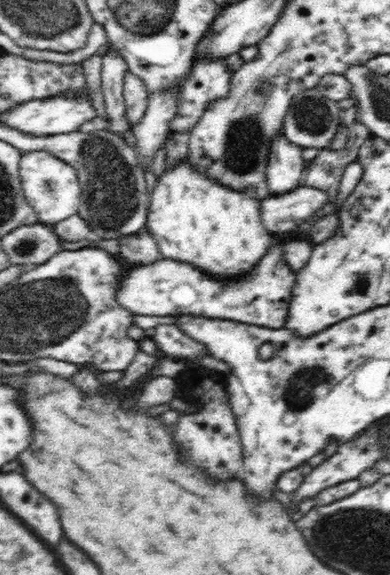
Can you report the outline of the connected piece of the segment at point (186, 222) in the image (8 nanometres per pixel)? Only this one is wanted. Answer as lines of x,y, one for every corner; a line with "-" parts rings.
189,156
184,159
177,167
174,167
171,171
165,171
161,177
156,180
155,187
150,196
148,212
147,212
147,226
146,230
150,231
150,234
154,237
158,248
162,253
163,258
168,260
175,260
176,262
186,262
191,264
194,268
201,270
204,274
207,274
210,278
217,278
217,280
232,280
232,278
238,278
238,276
244,276
248,274
250,270
253,270
254,266
262,260
262,256
266,254
266,250
274,244
274,236
271,235
263,225
261,219
261,200
256,197
250,197
246,194
245,190
232,190
226,188
221,184
213,181
213,178
200,174
193,164
189,161

